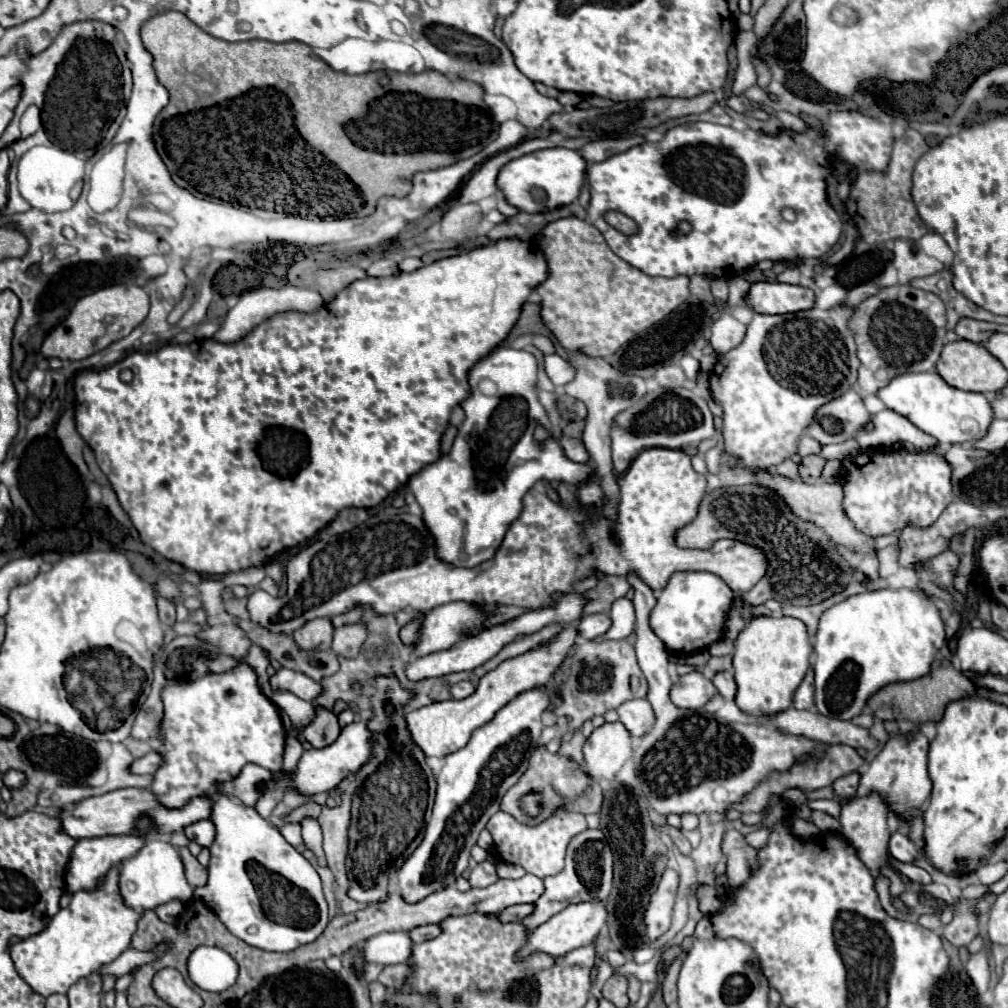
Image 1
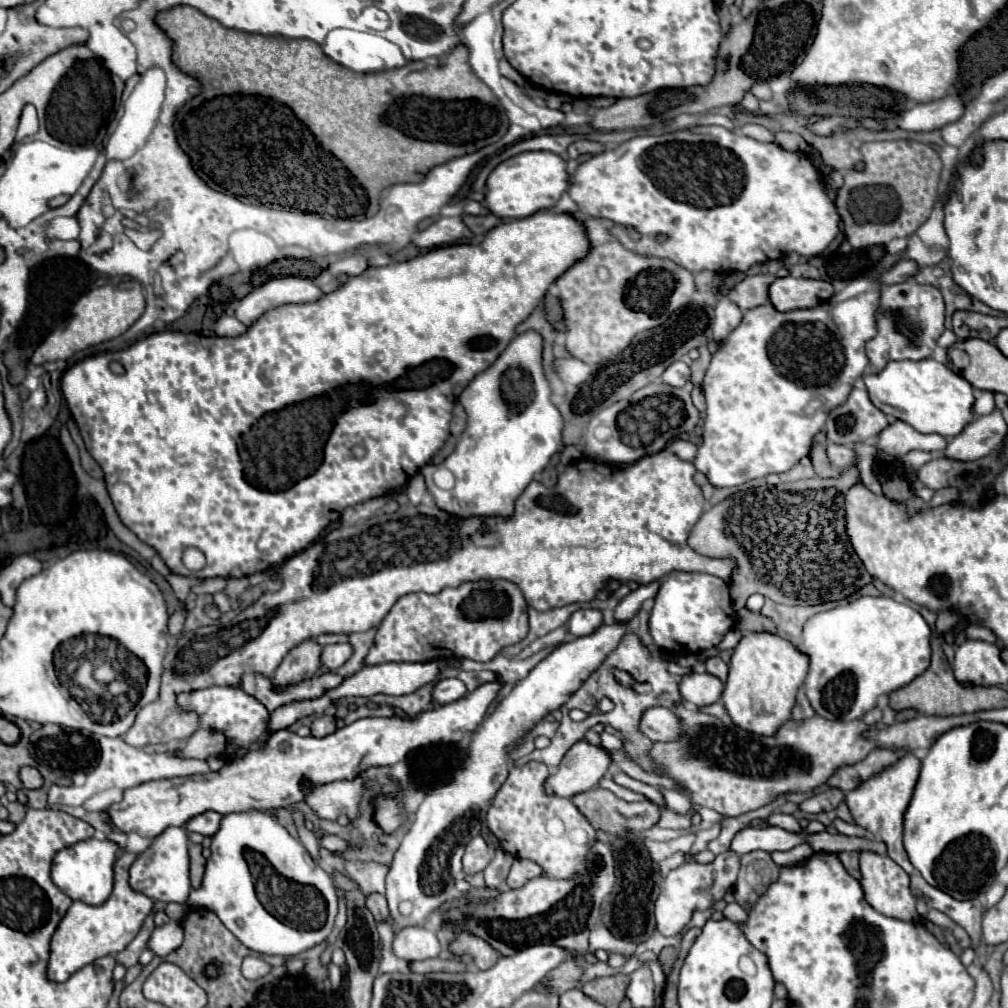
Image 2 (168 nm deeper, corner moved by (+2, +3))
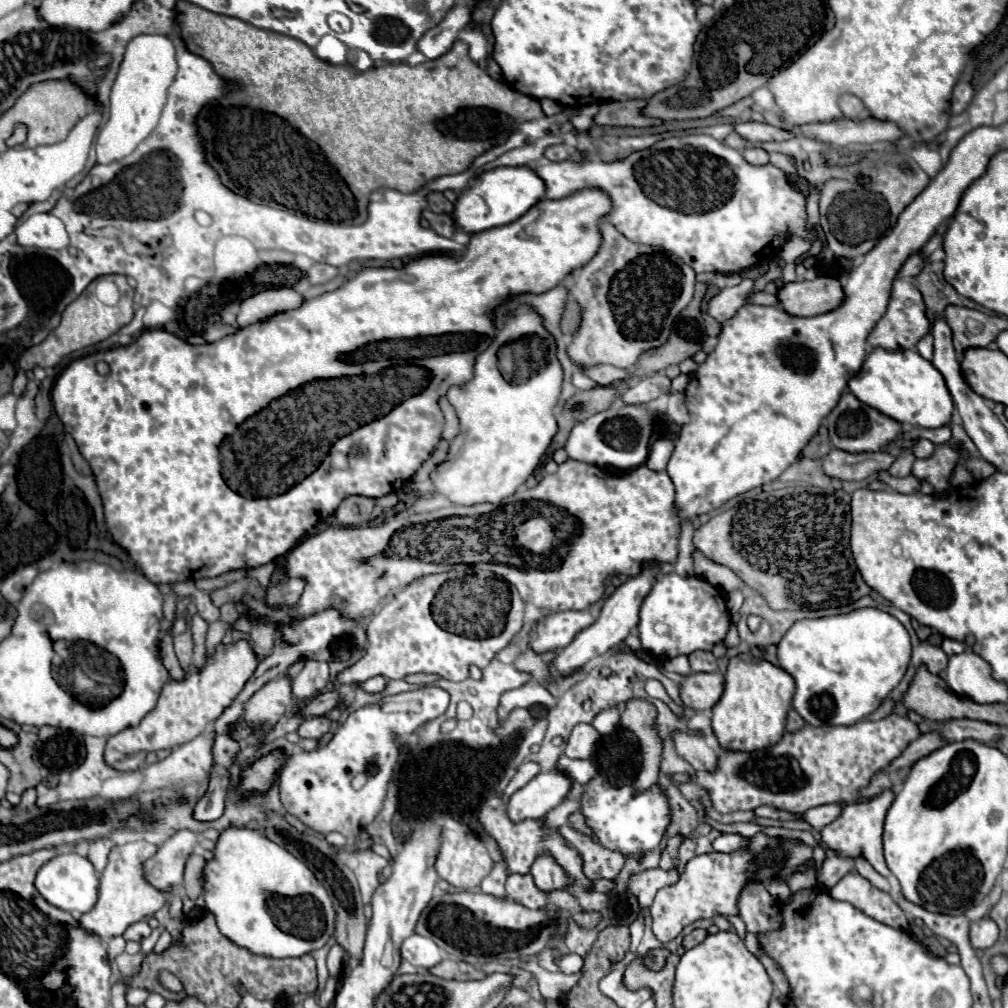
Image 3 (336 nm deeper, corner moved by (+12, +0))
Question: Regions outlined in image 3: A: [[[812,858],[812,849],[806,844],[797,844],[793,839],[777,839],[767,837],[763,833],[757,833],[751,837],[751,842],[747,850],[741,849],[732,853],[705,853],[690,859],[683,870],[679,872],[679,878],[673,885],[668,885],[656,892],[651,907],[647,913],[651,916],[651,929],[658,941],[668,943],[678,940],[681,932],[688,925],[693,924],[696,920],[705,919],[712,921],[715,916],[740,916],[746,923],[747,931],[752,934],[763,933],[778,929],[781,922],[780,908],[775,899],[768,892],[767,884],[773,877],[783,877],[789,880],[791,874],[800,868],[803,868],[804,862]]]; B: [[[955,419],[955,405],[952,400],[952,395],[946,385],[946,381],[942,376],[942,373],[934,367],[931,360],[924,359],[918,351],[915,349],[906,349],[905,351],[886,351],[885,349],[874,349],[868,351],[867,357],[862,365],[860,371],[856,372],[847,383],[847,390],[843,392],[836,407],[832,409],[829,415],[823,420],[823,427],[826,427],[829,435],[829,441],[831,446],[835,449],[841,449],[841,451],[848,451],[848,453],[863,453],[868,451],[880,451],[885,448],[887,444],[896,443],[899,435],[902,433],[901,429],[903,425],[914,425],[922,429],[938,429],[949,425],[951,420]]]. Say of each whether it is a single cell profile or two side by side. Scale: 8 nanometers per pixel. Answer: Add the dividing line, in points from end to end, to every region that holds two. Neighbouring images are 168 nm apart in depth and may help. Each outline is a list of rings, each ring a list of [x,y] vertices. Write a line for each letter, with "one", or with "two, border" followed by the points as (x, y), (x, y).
A: two, border (766, 886), (759, 880), (751, 879), (739, 891), (736, 900), (739, 914)
B: two, border (847, 390), (858, 399), (902, 425)

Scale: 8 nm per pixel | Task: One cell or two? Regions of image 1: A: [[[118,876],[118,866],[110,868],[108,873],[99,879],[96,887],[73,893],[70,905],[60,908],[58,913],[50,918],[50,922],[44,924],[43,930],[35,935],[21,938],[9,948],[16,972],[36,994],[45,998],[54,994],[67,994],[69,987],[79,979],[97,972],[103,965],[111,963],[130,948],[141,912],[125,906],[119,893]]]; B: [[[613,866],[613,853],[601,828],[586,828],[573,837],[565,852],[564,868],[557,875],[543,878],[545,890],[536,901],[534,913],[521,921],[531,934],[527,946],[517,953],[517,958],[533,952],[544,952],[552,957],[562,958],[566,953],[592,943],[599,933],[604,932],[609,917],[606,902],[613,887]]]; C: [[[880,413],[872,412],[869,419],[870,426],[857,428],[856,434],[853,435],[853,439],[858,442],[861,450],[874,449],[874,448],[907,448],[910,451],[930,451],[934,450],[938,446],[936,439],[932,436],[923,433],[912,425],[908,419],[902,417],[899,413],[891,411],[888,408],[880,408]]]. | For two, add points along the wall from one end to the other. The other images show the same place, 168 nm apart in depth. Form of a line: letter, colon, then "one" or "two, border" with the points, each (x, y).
A: one
B: two, border (605, 902), (595, 898), (581, 899), (569, 903), (540, 923), (531, 932)
C: one

